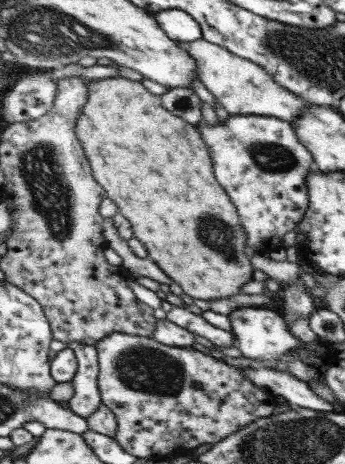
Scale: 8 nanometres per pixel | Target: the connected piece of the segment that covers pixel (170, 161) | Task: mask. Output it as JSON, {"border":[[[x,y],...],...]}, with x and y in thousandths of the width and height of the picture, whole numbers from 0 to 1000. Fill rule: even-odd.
{"border":[[[357,166],[310,168],[272,172],[261,181],[261,203],[255,203],[255,222],[241,237],[241,248],[229,259],[229,302],[243,302],[243,319],[255,328],[255,345],[267,345],[267,366],[278,388],[301,397],[313,422],[342,440],[348,457],[383,478],[388,509],[412,517],[429,537],[432,552],[449,569],[504,608],[510,608],[557,644],[632,647],[632,642],[661,642],[678,634],[696,634],[701,621],[716,608],[736,601],[736,580],[725,571],[725,552],[713,547],[719,524],[719,502],[707,498],[707,487],[696,474],[687,444],[672,435],[670,422],[649,409],[643,397],[623,377],[623,358],[614,347],[612,325],[591,304],[588,289],[522,250],[504,250],[470,228],[470,209],[432,198],[409,175],[374,172]]]}

